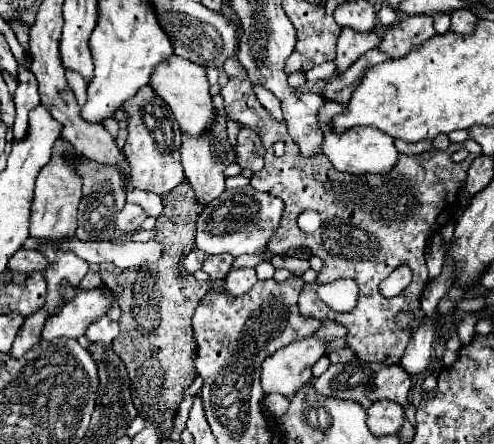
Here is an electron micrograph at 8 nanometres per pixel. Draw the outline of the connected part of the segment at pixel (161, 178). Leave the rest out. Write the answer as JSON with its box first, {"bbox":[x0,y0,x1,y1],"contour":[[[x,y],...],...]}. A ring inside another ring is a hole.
{"bbox":[123,86,183,194],"contour":[[[143,86],[135,98],[125,102],[123,110],[129,112],[129,136],[123,146],[123,154],[131,164],[133,186],[137,190],[149,190],[155,194],[175,190],[175,186],[183,184],[183,166],[179,160],[181,130],[171,114],[171,108],[153,92],[151,86]]]}

